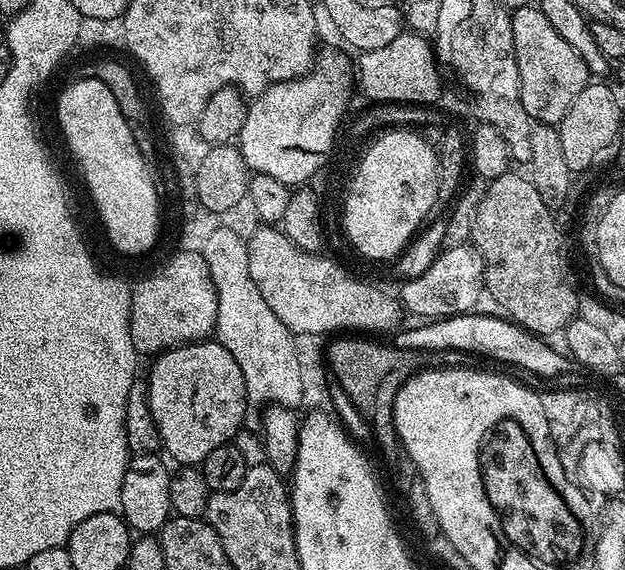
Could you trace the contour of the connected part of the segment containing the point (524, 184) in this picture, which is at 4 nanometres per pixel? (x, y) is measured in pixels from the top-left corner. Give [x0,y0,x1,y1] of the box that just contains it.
[471,172,579,336]

